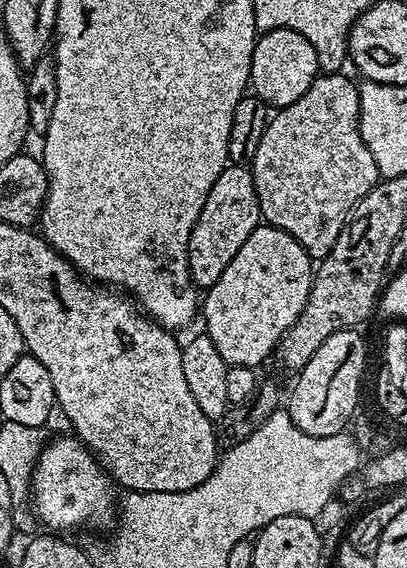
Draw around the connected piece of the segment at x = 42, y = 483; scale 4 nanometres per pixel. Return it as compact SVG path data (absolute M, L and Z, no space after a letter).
M69 437L51 443L52 440L41 450L32 473L30 503L36 506L35 518L39 522L41 519L52 533L68 533L64 531L84 527L87 523L92 527L102 526L114 515L113 484L109 476L79 439Z

